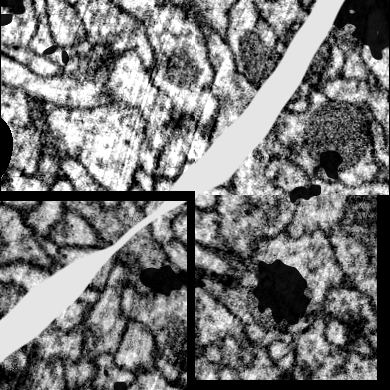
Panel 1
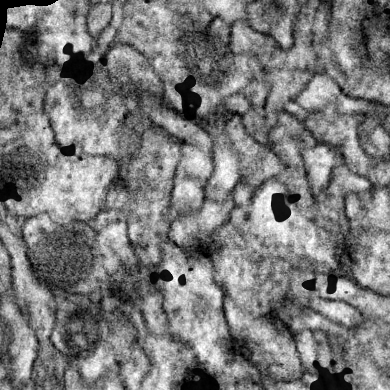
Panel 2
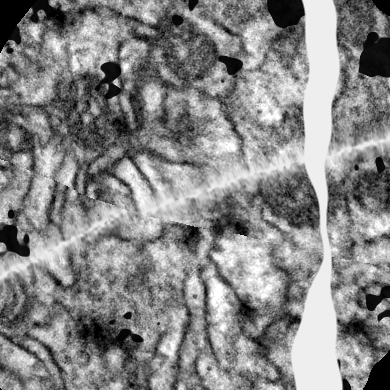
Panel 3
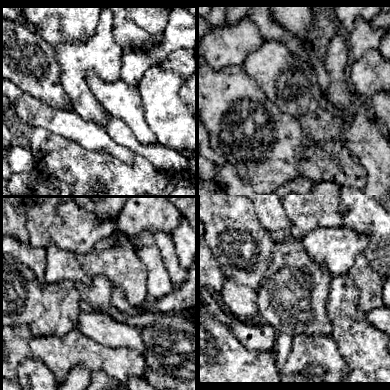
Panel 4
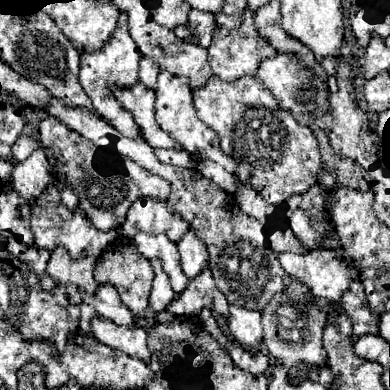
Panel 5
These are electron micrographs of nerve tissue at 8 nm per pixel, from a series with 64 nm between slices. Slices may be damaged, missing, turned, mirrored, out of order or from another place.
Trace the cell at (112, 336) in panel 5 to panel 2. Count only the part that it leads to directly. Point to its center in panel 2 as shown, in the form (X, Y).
(321, 90)

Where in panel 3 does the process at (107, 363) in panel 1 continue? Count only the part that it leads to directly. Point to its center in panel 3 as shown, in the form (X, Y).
(13, 139)

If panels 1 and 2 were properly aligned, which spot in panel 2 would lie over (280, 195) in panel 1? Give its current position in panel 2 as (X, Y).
(112, 198)

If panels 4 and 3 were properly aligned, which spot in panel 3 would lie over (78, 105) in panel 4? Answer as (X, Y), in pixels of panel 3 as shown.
(191, 343)

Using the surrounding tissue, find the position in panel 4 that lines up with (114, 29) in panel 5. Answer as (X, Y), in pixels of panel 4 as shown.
(95, 34)

